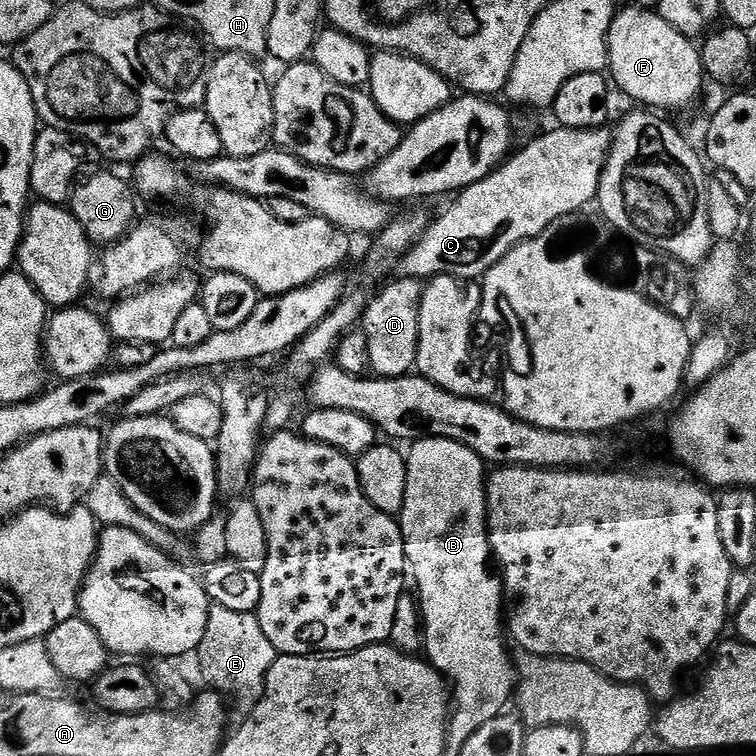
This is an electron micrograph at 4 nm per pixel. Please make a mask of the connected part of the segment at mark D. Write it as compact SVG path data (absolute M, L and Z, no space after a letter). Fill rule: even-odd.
M399 278L388 284L377 296L369 299L364 309L362 330L366 334L366 342L370 346L370 368L377 376L407 376L416 367L418 342L420 341L420 303L424 293L424 284L415 278Z

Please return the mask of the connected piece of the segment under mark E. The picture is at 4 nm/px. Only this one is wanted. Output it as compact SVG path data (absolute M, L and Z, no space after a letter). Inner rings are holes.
M212 604L208 610L206 634L198 649L200 672L205 685L219 690L236 707L240 718L247 717L264 693L264 683L270 666L278 653L270 638L262 634L258 618L250 612L226 610L226 606ZM232 699L232 700L231 700Z

